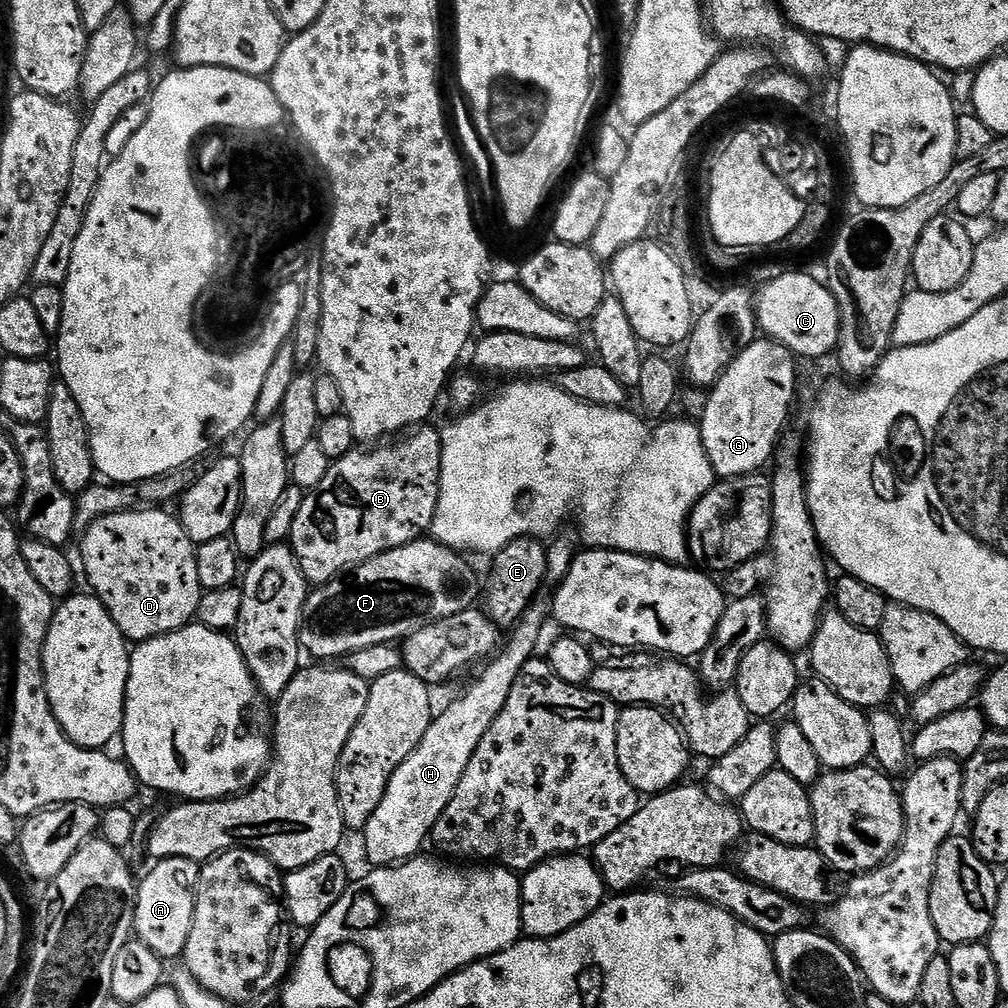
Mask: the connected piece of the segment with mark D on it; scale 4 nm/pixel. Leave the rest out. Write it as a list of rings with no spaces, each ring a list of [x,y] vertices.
[[[145,506],[143,508],[132,508],[128,512],[119,512],[118,514],[106,514],[102,518],[98,518],[90,527],[83,529],[80,540],[80,560],[84,563],[84,572],[82,568],[82,576],[88,579],[91,591],[100,599],[102,606],[106,606],[106,610],[110,614],[110,618],[114,618],[114,622],[118,626],[118,630],[123,634],[125,640],[129,642],[139,642],[141,640],[149,640],[150,638],[158,638],[162,634],[170,634],[179,628],[185,628],[187,624],[196,620],[196,611],[198,610],[198,602],[202,595],[202,589],[198,582],[198,558],[196,557],[197,545],[192,543],[191,538],[186,534],[186,530],[181,526],[179,519],[175,515],[172,516],[160,506]]]

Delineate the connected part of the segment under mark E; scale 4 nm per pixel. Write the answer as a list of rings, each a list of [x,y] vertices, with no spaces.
[[[535,536],[514,538],[509,544],[502,546],[502,550],[494,553],[491,557],[492,581],[488,584],[488,608],[486,607],[486,615],[493,624],[515,625],[524,615],[524,611],[541,595],[547,553],[545,541]]]

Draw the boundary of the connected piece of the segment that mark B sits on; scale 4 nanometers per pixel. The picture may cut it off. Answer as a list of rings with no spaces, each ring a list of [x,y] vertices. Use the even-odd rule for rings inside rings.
[[[429,426],[417,427],[407,434],[397,435],[387,442],[380,442],[375,446],[357,446],[353,448],[350,454],[346,454],[340,460],[334,460],[329,463],[328,469],[326,470],[326,478],[322,478],[322,482],[318,482],[318,486],[311,489],[311,491],[305,495],[302,506],[298,510],[298,518],[294,518],[294,526],[292,527],[292,535],[290,537],[290,547],[309,585],[319,586],[328,584],[331,580],[337,579],[341,574],[347,573],[349,570],[355,568],[356,565],[365,564],[366,561],[370,558],[374,558],[380,552],[397,548],[403,544],[409,544],[411,540],[421,539],[421,537],[431,529],[436,507],[438,506],[438,498],[440,497],[442,442],[440,441],[441,433],[439,431],[435,432],[434,429],[428,427]]]

